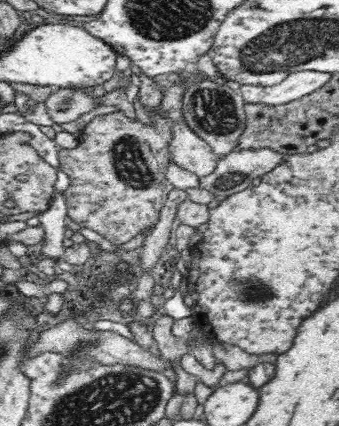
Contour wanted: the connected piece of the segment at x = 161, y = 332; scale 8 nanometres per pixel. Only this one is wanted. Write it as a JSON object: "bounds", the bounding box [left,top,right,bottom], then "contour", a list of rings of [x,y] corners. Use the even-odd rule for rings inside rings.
{"bounds":[152,315,188,360],"contour":[[[168,315],[159,317],[152,326],[153,337],[156,340],[157,348],[160,350],[163,359],[179,360],[182,355],[188,353],[186,338],[176,337],[172,328],[175,318]]]}

